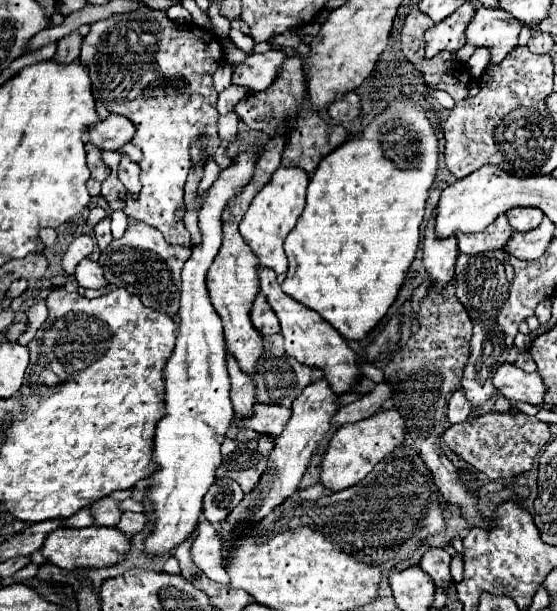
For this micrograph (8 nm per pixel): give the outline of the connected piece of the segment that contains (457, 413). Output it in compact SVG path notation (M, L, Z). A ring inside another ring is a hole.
M455 391L453 397L449 399L449 409L447 409L447 417L449 417L449 423L455 425L455 423L463 423L467 419L467 415L471 413L471 405L467 403L463 391Z

